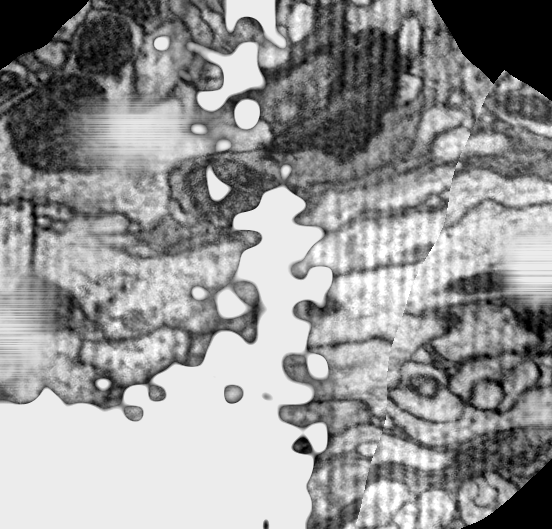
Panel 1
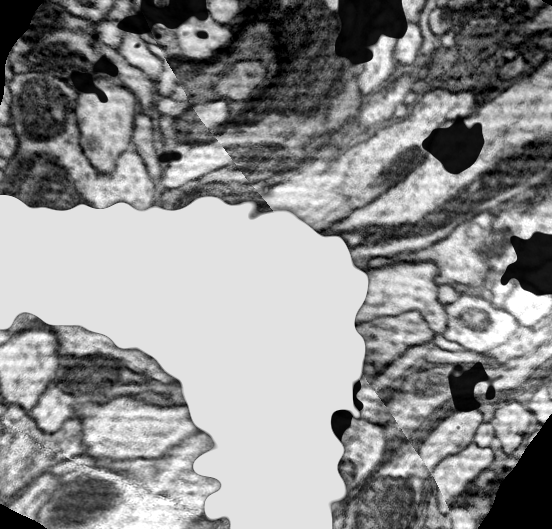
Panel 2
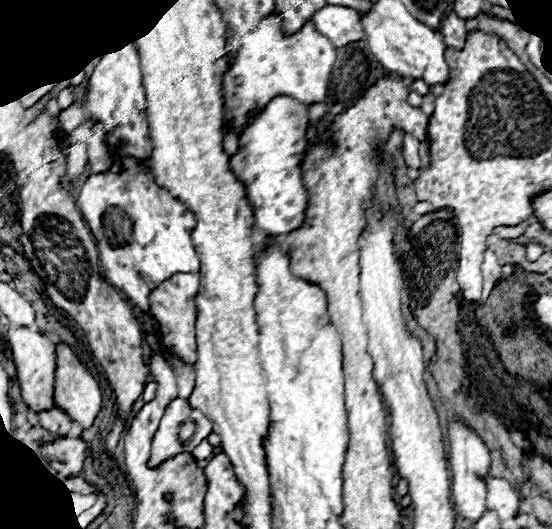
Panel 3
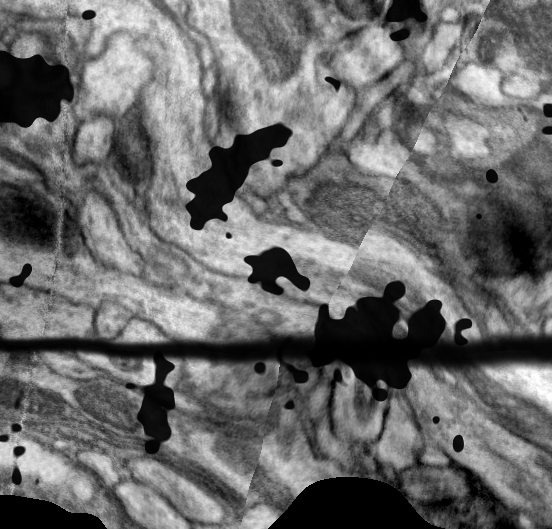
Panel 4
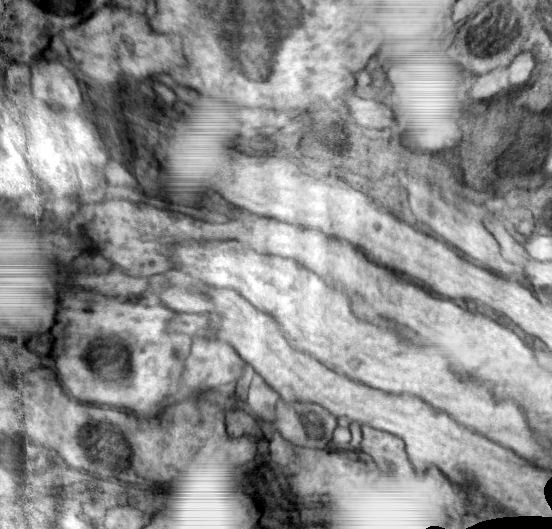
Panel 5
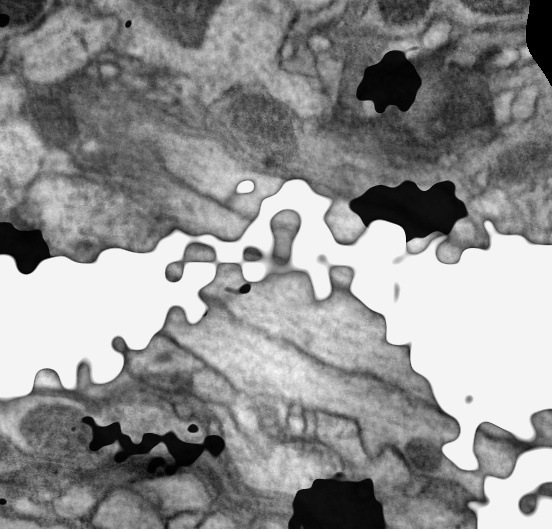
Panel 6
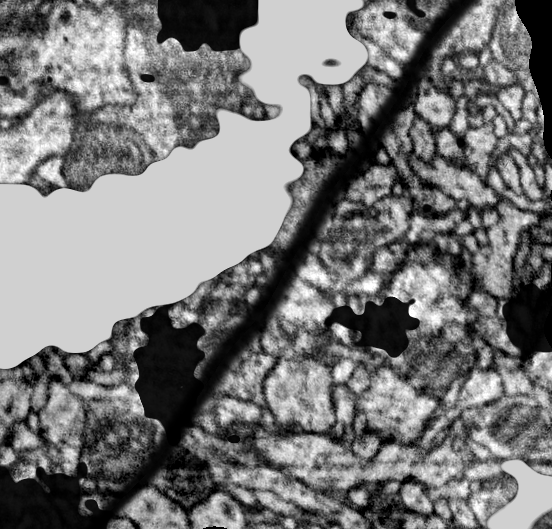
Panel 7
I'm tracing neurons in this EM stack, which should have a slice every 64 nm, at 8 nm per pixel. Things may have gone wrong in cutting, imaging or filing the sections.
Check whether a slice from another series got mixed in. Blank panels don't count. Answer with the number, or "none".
7

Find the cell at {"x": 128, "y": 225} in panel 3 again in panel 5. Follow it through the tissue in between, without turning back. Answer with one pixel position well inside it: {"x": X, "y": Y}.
{"x": 110, "y": 348}

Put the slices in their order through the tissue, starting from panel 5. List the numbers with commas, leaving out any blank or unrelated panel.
5, 6, 3, 1, 2, 4

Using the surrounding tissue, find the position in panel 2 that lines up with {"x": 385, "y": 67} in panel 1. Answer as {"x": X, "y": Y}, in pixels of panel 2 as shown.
{"x": 318, "y": 2}

